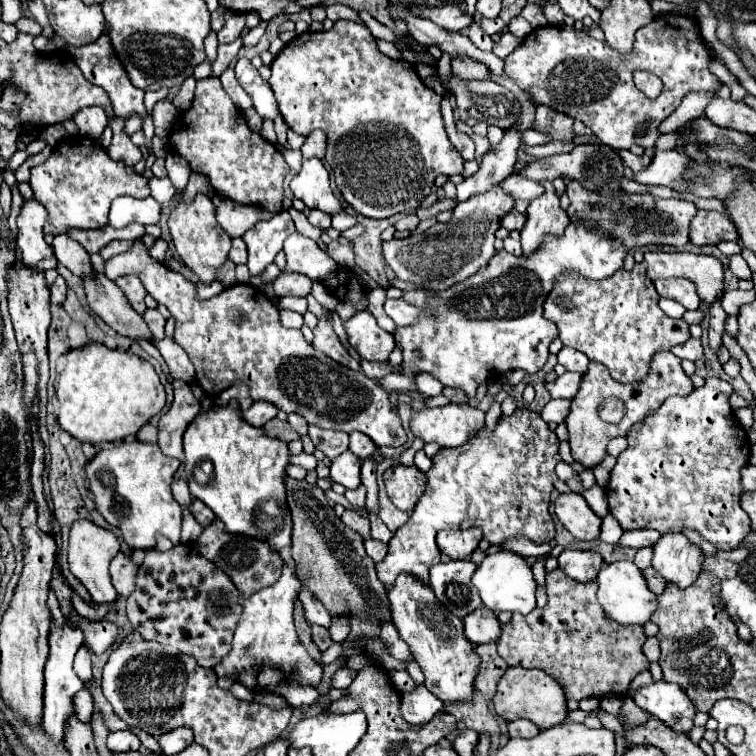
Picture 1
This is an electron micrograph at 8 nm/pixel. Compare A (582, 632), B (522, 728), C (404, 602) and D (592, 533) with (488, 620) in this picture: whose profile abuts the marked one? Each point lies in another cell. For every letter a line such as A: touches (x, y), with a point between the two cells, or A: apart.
A: touches (500, 633)
B: apart
C: touches (465, 634)
D: apart

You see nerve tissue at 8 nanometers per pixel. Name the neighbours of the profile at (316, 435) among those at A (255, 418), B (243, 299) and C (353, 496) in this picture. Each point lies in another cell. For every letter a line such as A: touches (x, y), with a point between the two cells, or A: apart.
A: apart
B: touches (329, 429)
C: apart

